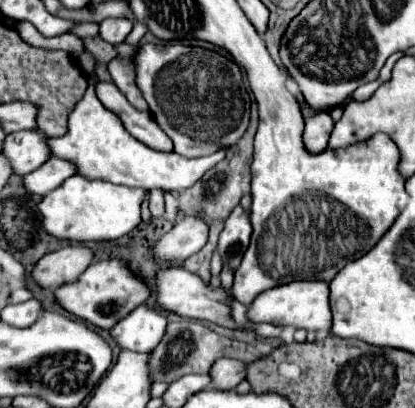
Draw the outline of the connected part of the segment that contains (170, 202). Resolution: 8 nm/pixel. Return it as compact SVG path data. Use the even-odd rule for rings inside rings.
M163 191L165 199L165 219L169 221L169 223L177 223L177 211L179 211L179 207L177 207L177 199L173 197L173 195L167 191Z

